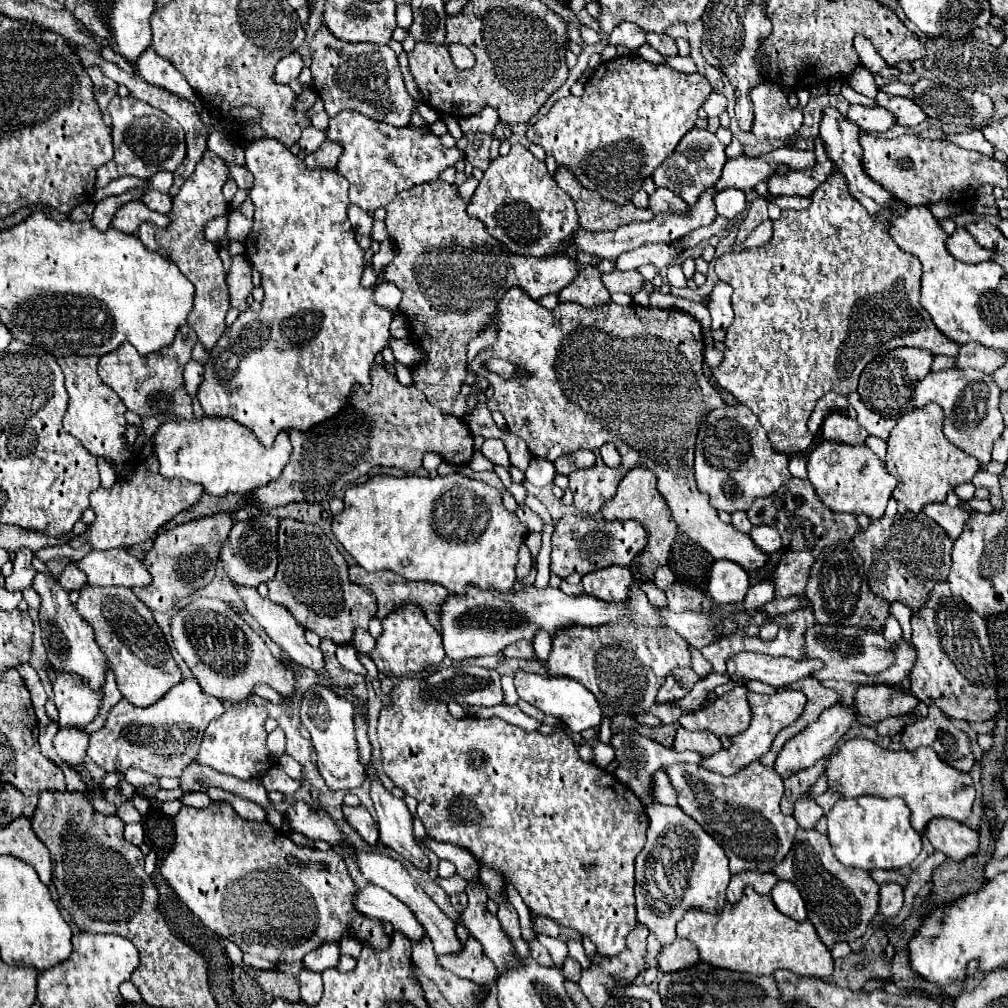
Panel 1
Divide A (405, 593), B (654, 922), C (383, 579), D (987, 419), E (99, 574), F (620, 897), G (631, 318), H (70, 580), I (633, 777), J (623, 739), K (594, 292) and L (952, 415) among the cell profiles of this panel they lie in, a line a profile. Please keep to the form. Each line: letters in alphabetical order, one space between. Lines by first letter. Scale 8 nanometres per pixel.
A C
B
D L
E
F
G
H
I J
K

